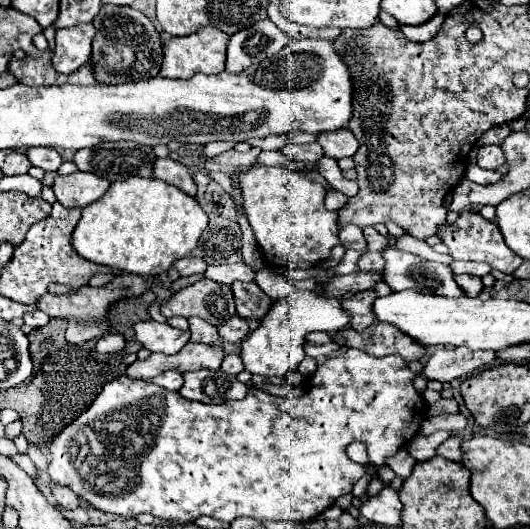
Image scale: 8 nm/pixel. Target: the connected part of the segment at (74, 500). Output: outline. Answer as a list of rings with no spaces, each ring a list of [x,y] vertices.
[[[51,481],[51,493],[63,509],[77,509],[79,507],[79,497],[69,487],[63,487],[63,485]]]

